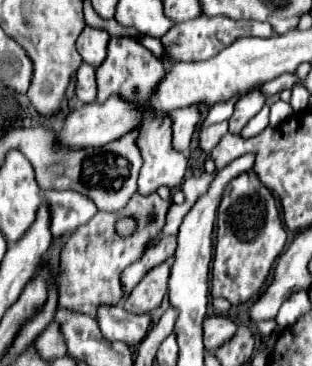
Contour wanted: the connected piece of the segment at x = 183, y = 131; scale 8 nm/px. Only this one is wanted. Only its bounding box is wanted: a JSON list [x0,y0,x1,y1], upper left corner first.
[169,109,199,153]

